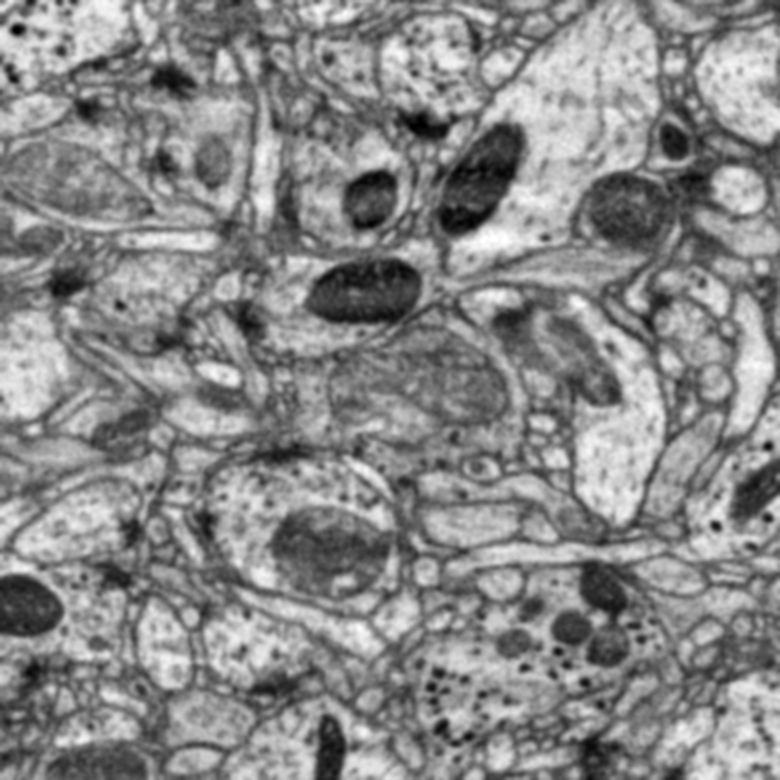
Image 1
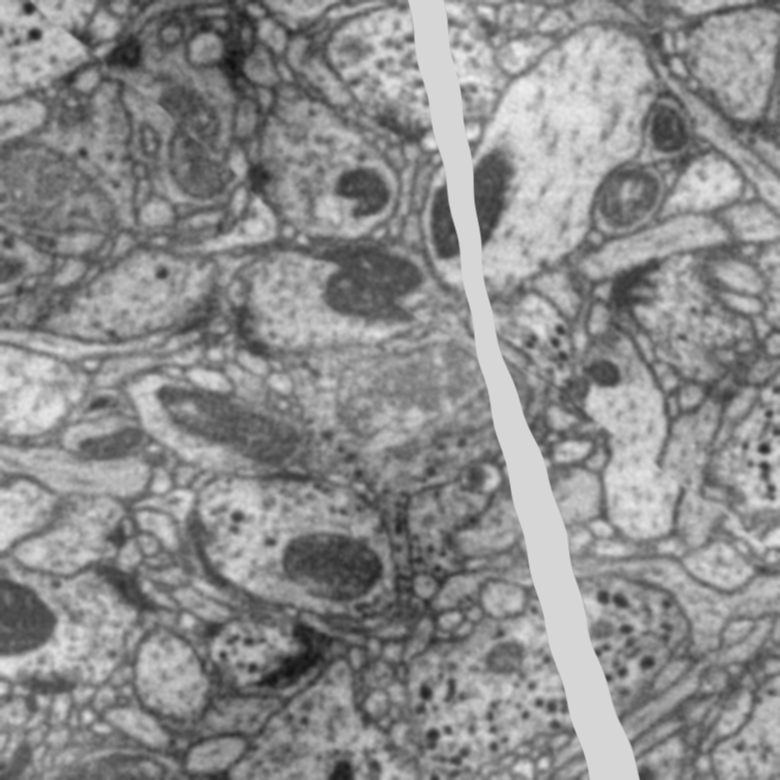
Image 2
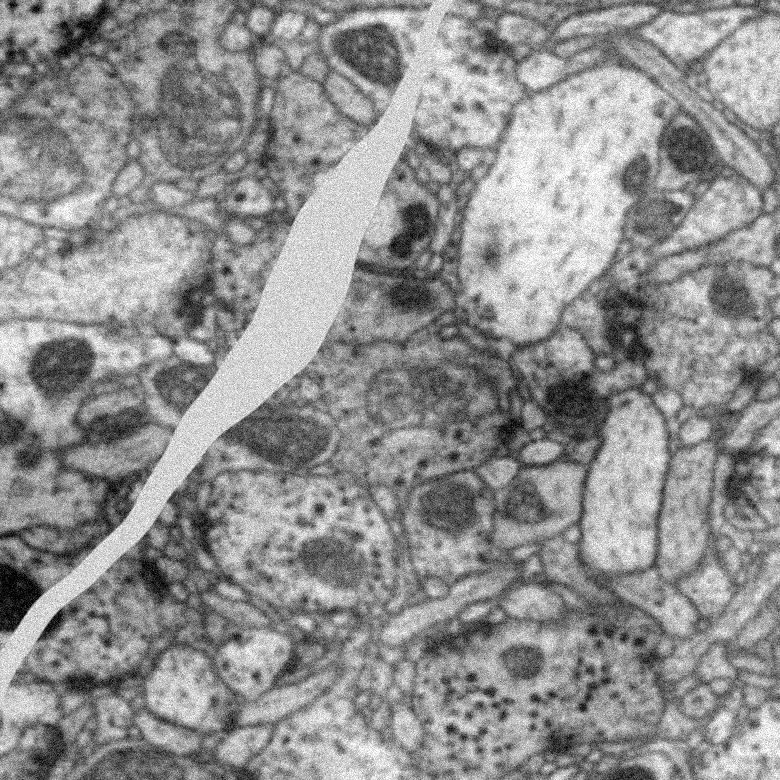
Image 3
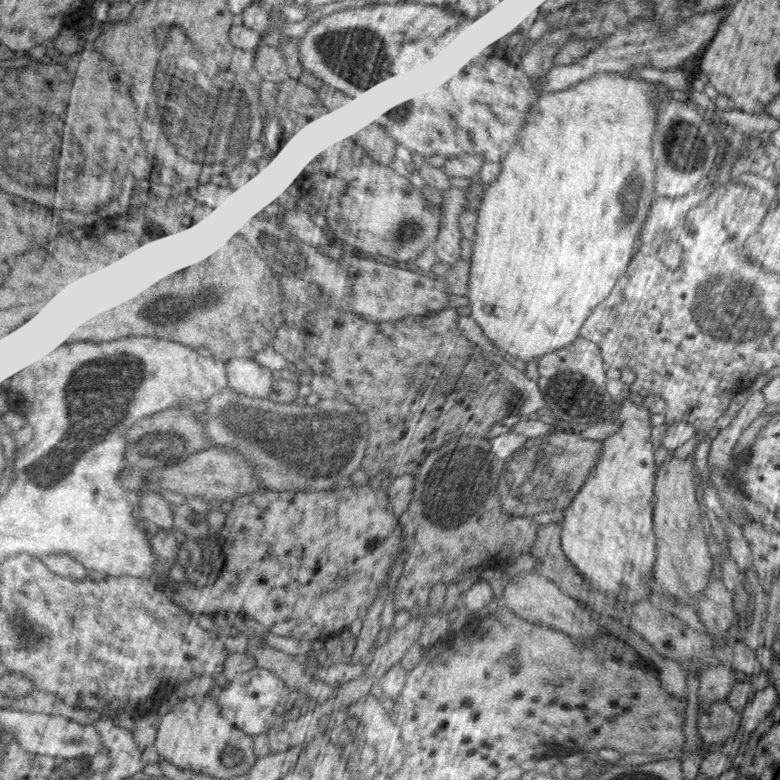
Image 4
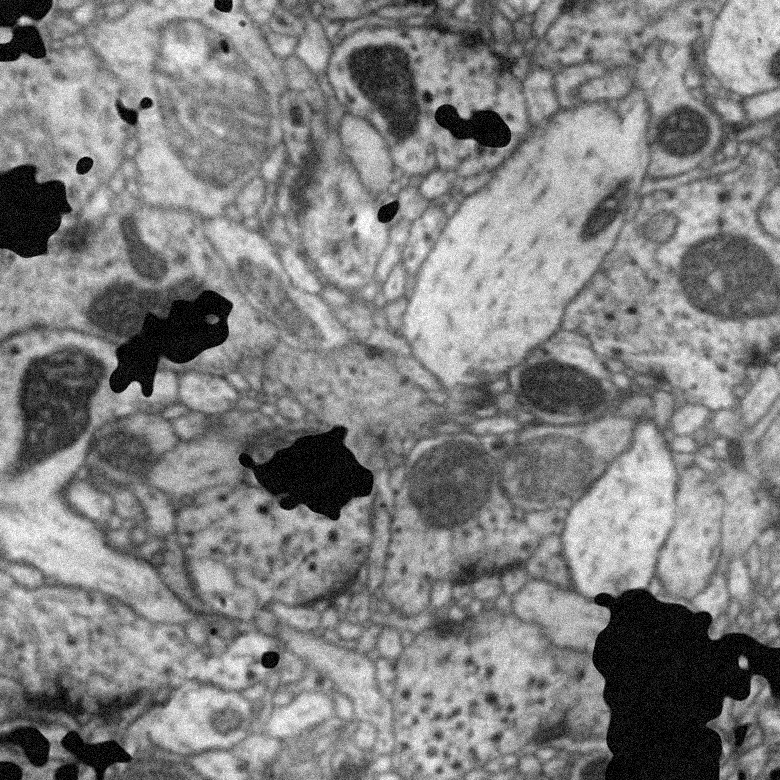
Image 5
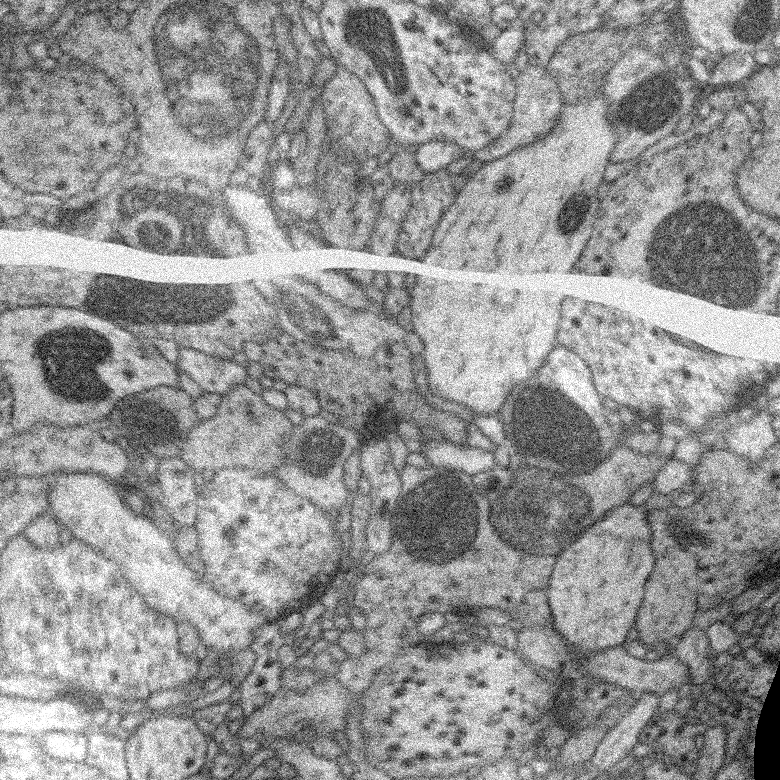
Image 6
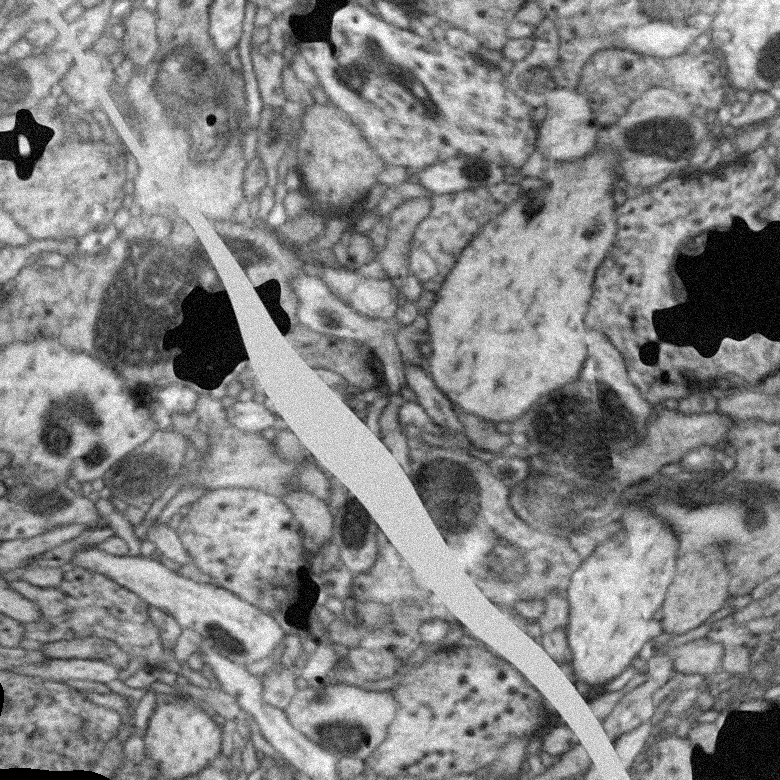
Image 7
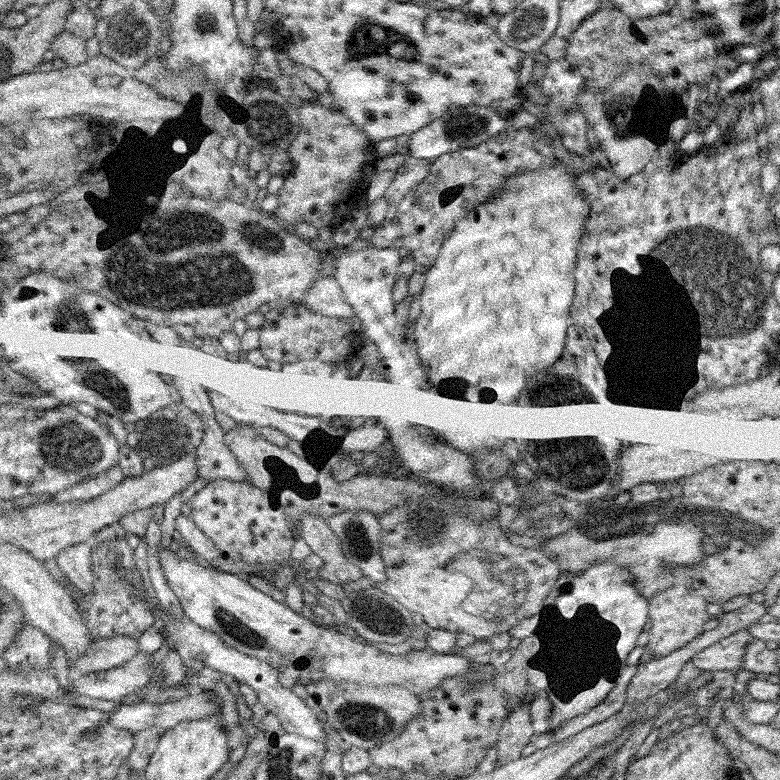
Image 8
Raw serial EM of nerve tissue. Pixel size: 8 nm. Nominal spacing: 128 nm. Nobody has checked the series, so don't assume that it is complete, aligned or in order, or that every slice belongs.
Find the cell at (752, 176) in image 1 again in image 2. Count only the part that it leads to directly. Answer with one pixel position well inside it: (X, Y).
(708, 183)

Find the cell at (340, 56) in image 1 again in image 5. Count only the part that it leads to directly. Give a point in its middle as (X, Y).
(373, 156)

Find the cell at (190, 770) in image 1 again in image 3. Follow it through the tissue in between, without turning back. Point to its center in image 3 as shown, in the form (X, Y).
(238, 747)

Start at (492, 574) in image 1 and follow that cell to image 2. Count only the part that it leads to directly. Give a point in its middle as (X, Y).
(498, 598)

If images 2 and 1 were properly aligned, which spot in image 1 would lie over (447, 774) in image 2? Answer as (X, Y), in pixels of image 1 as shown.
(444, 767)

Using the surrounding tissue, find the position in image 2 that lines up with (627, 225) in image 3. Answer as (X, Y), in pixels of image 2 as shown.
(607, 204)

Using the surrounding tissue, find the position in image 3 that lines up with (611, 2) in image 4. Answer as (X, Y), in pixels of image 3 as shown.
(613, 6)

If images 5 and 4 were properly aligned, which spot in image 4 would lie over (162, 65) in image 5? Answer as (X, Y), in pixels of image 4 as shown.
(152, 69)

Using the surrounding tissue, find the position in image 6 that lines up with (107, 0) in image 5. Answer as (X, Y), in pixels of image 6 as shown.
(118, 2)

